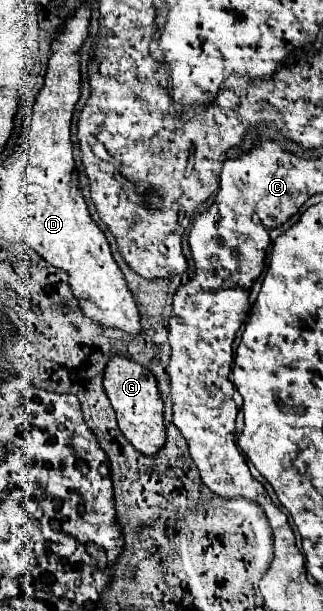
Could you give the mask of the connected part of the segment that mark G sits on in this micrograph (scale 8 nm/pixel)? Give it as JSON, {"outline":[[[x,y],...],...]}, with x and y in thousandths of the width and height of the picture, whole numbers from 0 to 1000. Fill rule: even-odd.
{"outline":[[[353,578],[341,581],[334,597],[322,604],[322,637],[359,673],[365,699],[390,712],[390,718],[427,738],[446,738],[446,745],[489,741],[514,722],[514,709],[508,709],[508,689],[502,689],[508,660],[495,653],[477,614],[458,604],[446,604],[427,591]]]}

